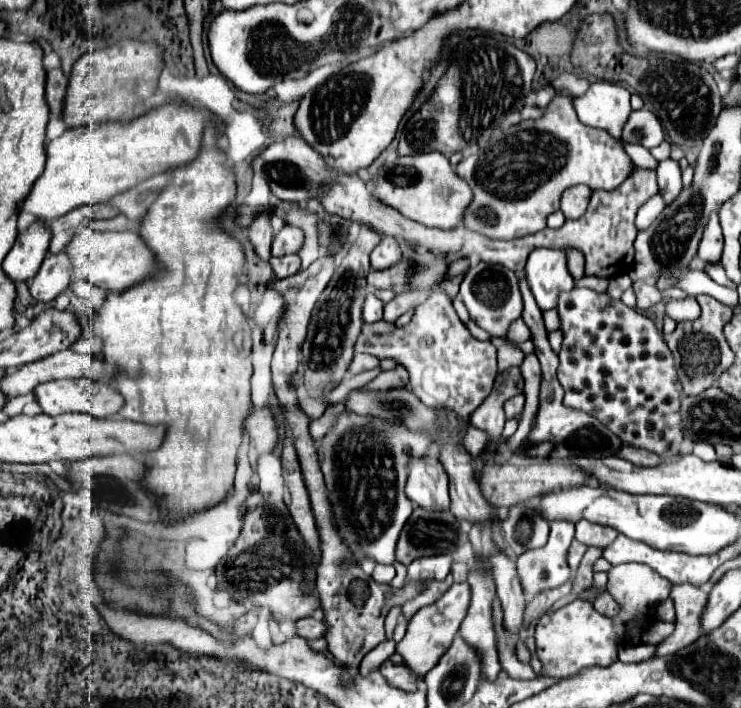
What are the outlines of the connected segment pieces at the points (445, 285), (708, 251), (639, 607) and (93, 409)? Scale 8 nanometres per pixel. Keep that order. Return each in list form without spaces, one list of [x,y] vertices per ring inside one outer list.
[[[459,274],[459,276],[455,276],[455,278],[449,278],[449,280],[443,280],[443,282],[441,282],[441,288],[443,288],[451,298],[455,298],[457,292],[459,292],[461,280],[463,280],[463,274]]]
[[[711,216],[707,222],[707,228],[703,230],[703,240],[699,242],[699,258],[703,262],[719,262],[723,252],[723,234],[721,234],[721,224],[719,216]]]
[[[619,564],[608,572],[606,589],[619,604],[617,616],[603,616],[585,600],[573,600],[571,604],[551,610],[537,620],[535,644],[537,656],[543,664],[543,676],[567,678],[579,674],[587,666],[609,666],[617,660],[619,642],[629,634],[635,622],[651,622],[651,608],[669,598],[671,582],[663,580],[653,568],[645,564]]]
[[[91,378],[51,380],[45,384],[39,384],[35,388],[35,394],[37,394],[37,402],[41,404],[43,412],[51,414],[51,416],[65,414],[65,412],[85,412],[95,418],[109,418],[109,416],[115,416],[119,412],[119,408],[123,406],[123,396],[119,396],[119,392],[111,384],[91,380]]]

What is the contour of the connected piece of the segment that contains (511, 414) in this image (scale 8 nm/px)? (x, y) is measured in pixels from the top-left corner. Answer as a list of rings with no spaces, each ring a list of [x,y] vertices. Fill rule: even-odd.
[[[523,394],[509,398],[505,402],[505,414],[507,414],[507,418],[517,418],[521,414],[521,410],[523,410],[523,404],[525,404],[525,396]]]

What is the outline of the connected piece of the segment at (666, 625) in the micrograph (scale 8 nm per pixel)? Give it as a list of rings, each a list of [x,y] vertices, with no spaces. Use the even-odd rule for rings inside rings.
[[[655,620],[653,626],[645,632],[643,642],[645,642],[645,644],[659,644],[659,642],[663,642],[673,630],[675,630],[675,624],[673,624],[673,622],[661,622],[661,620]]]

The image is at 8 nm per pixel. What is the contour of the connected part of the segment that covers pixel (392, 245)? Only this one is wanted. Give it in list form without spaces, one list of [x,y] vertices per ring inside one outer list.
[[[383,238],[375,250],[371,252],[371,266],[373,270],[387,270],[395,266],[403,258],[403,250],[399,248],[395,238]]]

